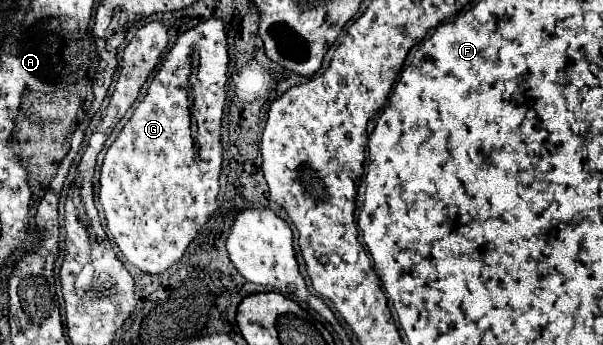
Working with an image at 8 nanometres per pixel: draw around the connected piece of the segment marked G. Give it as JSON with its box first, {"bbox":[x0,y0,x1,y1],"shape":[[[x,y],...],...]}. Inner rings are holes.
{"bbox":[100,18,228,275],"shape":[[[211,18],[209,26],[197,26],[197,34],[182,34],[178,36],[175,44],[166,54],[162,68],[155,75],[153,81],[147,89],[147,94],[140,105],[134,109],[130,121],[126,123],[126,127],[118,133],[116,141],[108,147],[106,155],[104,155],[104,163],[100,169],[100,201],[106,213],[106,225],[108,225],[108,233],[114,237],[118,249],[124,253],[124,257],[136,265],[138,269],[142,269],[144,273],[152,273],[152,275],[162,275],[164,271],[168,271],[174,263],[178,263],[182,259],[182,255],[186,253],[188,245],[196,239],[196,235],[200,233],[200,229],[204,229],[204,225],[208,223],[208,219],[214,215],[214,211],[218,209],[218,191],[220,191],[220,177],[222,168],[222,117],[224,117],[224,105],[226,105],[226,81],[228,81],[228,41],[224,29],[224,23],[218,18]]]}

